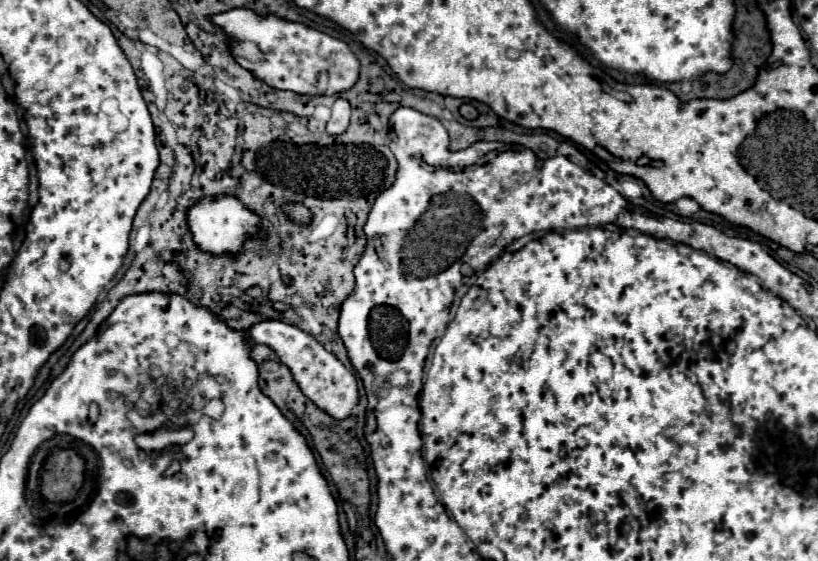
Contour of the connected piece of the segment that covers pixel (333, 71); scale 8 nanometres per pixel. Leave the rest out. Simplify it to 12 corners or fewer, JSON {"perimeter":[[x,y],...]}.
{"perimeter":[[234,8],[210,20],[260,46],[240,66],[272,88],[324,94],[360,72],[348,44],[298,22]]}

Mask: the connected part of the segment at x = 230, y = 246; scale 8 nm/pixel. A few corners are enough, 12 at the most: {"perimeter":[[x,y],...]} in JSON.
{"perimeter":[[234,196],[188,210],[198,248],[238,254],[262,236],[258,216]]}

